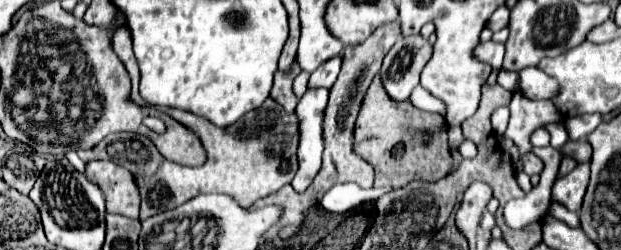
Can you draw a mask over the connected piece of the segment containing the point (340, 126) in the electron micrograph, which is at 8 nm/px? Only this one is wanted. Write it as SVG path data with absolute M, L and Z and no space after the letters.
M389 22L389 24L379 26L363 44L347 46L343 50L343 66L341 66L339 78L333 84L333 88L329 90L329 104L326 106L323 120L325 152L322 155L321 169L317 173L317 176L315 176L313 184L305 192L295 192L293 186L287 184L285 188L277 190L275 194L271 194L271 196L267 196L267 198L263 198L263 200L259 200L259 202L253 204L253 208L261 208L261 206L269 206L269 204L283 208L281 220L269 232L277 232L279 234L285 226L299 224L301 218L303 218L303 210L315 206L323 198L323 194L329 188L337 186L337 184L355 182L361 188L371 188L371 184L373 184L373 168L363 158L359 158L357 154L353 154L353 150L351 150L351 144L353 144L353 124L355 124L355 118L357 118L357 112L359 112L359 106L361 106L361 100L363 100L363 94L365 94L367 86L371 84L373 76L379 72L385 54L397 42L399 36L401 36L399 22Z

